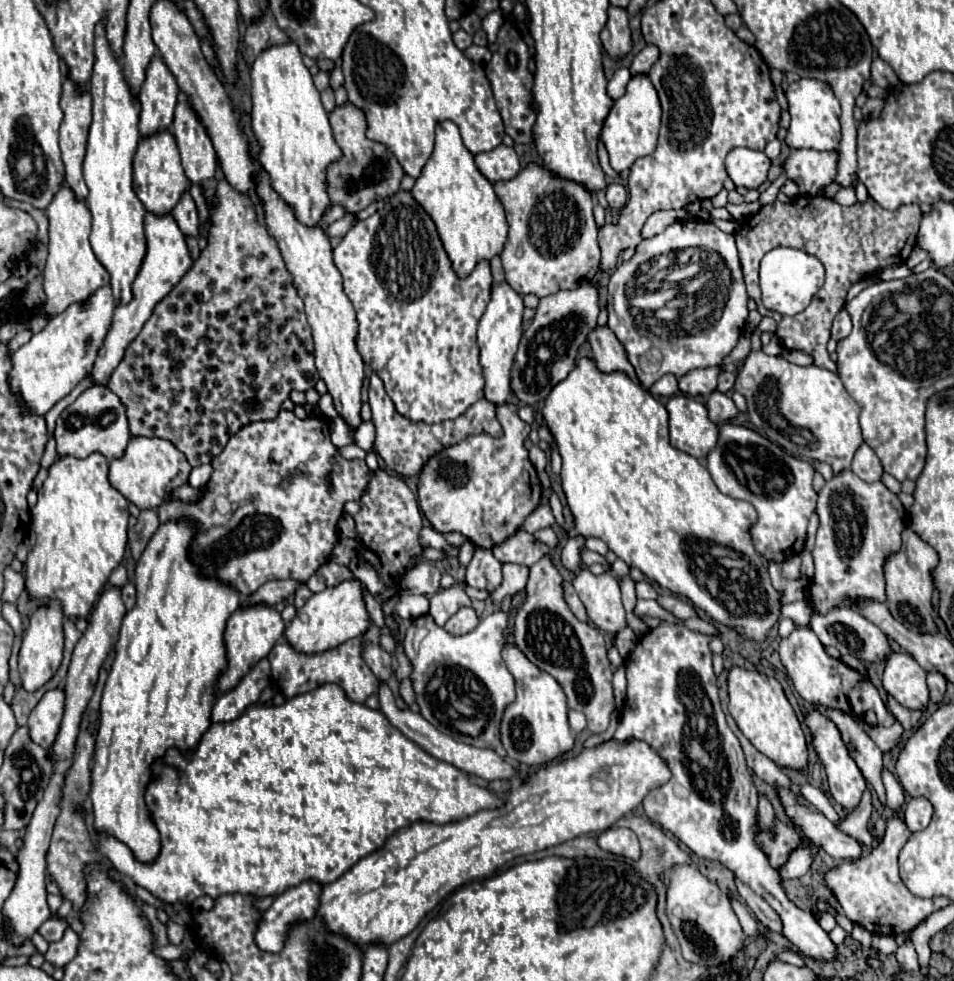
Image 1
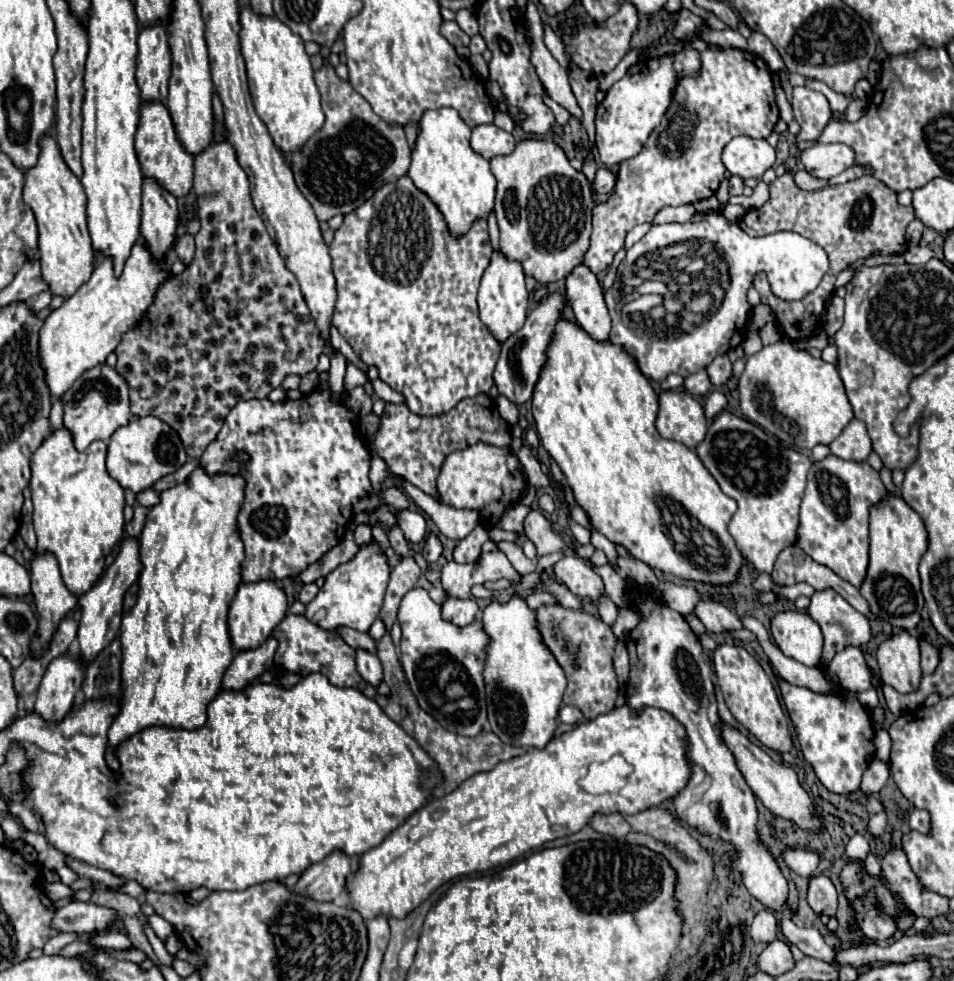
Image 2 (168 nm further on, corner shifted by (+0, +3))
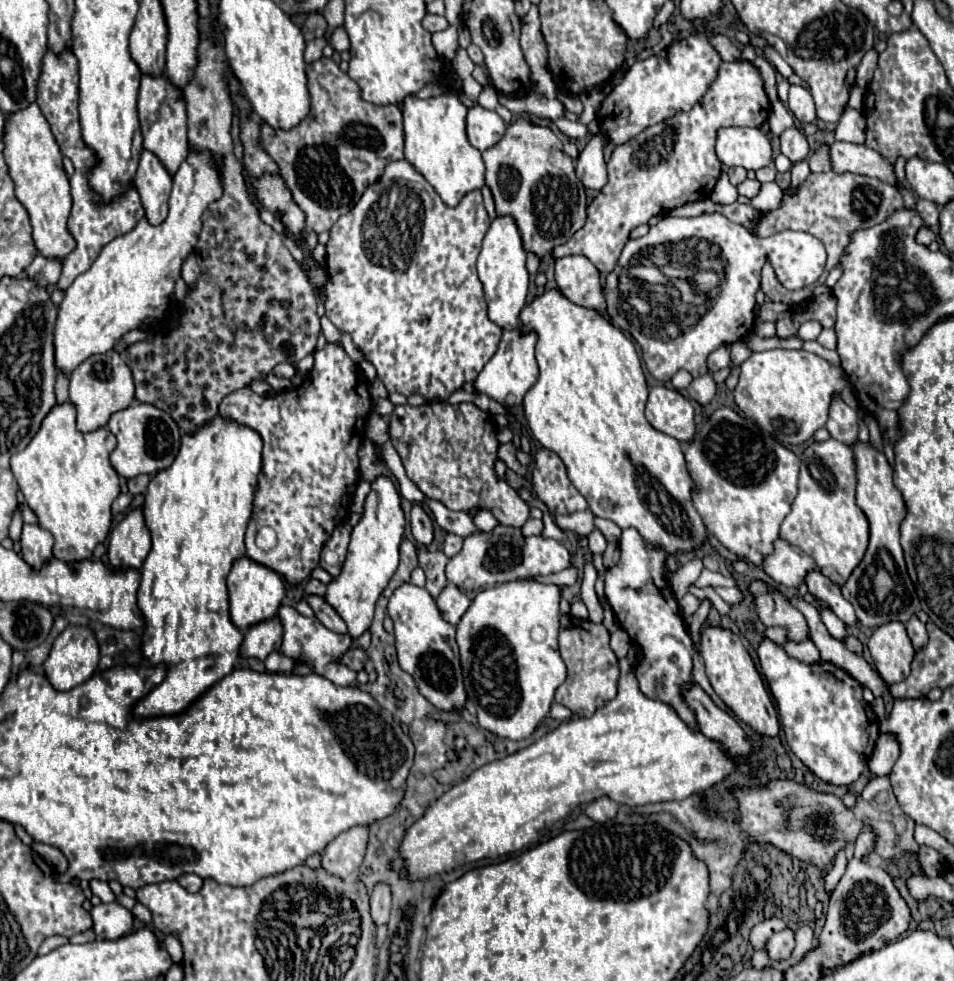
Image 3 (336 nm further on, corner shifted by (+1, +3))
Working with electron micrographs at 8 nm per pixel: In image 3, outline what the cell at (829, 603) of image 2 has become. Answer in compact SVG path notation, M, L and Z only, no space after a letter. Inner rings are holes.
M813 570L813 572L809 572L809 576L805 576L805 584L807 584L809 592L811 592L817 600L825 602L845 624L855 624L855 622L857 622L853 606L841 596L839 586L833 584L827 576L823 576L821 572Z

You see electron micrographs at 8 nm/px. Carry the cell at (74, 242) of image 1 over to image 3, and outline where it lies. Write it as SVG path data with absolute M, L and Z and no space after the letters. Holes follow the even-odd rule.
M33 102L21 112L13 112L5 120L3 132L3 156L9 166L9 176L15 182L15 196L25 206L33 226L33 240L43 256L65 258L73 248L75 240L67 230L67 218L71 212L71 192L69 178L63 172L63 156L51 134L49 122L41 114L39 106Z

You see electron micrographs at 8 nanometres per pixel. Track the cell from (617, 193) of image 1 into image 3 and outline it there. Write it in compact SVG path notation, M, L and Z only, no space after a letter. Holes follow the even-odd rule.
M593 136L591 142L579 152L575 172L585 188L601 190L607 184L607 166L603 160L603 140L599 136Z

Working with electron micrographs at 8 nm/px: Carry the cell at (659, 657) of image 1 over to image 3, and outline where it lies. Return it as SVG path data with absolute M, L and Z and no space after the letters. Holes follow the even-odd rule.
M635 528L623 530L619 550L621 550L619 564L607 570L605 576L605 596L621 628L643 650L643 660L639 660L639 664L635 666L641 692L649 698L671 704L681 716L681 720L697 728L693 712L681 698L681 692L689 688L691 682L693 642L685 630L683 618L679 614L679 604L671 594L671 588L665 578L667 554L661 552L661 548L657 546L649 546Z

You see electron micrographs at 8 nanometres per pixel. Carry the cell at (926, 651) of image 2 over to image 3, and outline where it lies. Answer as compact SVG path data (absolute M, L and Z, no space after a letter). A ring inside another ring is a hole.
M911 616L907 622L905 622L905 628L907 628L907 634L913 642L913 646L919 650L927 644L927 630L925 630L925 624L917 618L917 616Z

